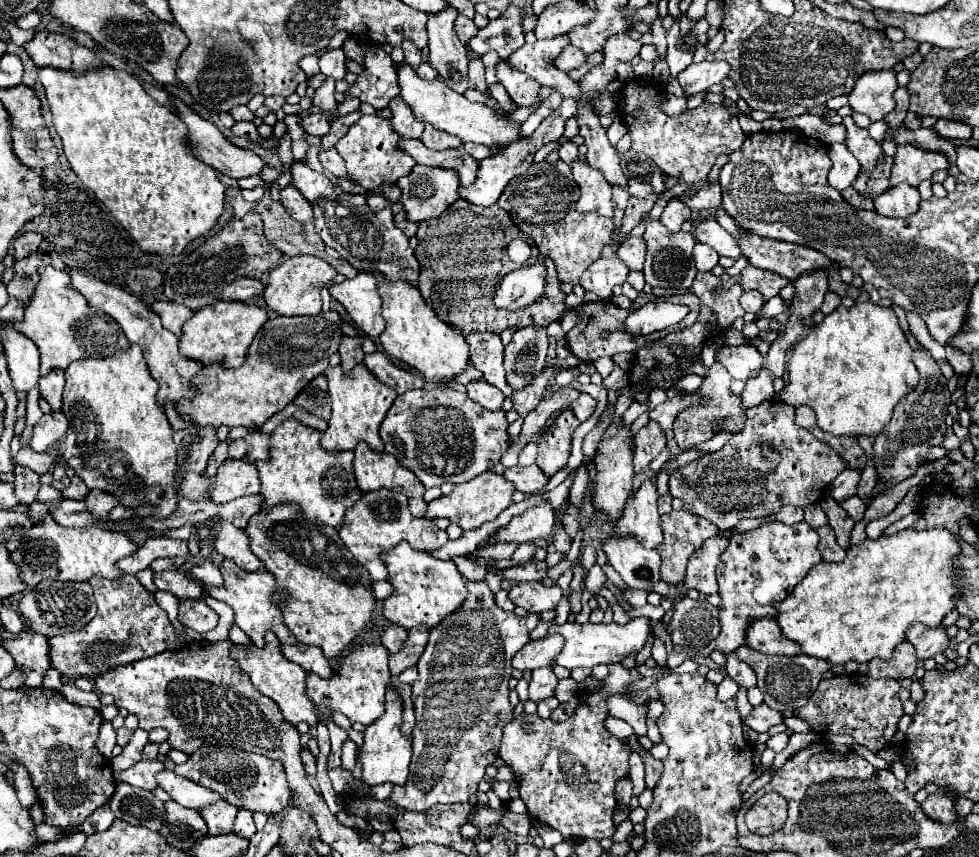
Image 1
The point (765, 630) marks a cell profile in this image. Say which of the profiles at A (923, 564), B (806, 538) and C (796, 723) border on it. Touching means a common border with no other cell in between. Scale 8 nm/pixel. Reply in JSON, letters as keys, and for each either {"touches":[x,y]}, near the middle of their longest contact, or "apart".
{"A":{"touches":[786,636]},"B":{"touches":[754,620]},"C":"apart"}

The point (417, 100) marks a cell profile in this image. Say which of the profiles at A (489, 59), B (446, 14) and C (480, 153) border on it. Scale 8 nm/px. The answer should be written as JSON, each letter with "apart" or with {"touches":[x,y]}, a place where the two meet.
{"A":"apart","B":{"touches":[449,86]},"C":{"touches":[477,143]}}

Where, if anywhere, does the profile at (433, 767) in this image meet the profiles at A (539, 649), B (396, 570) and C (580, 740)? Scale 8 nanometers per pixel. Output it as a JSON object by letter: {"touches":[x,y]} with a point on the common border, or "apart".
{"A":{"touches":[517,651]},"B":{"touches":[456,608]},"C":{"touches":[502,736]}}

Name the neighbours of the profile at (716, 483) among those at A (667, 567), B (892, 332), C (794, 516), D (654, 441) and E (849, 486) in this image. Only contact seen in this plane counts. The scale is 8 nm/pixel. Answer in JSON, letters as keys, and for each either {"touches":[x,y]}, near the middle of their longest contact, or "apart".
{"A":{"touches":[702,517]},"B":{"touches":[785,402]},"C":{"touches":[783,507]},"D":"apart","E":{"touches":[832,480]}}

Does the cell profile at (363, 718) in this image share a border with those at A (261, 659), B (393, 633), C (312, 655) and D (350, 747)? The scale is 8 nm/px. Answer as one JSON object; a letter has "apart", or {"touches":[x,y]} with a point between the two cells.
{"A":{"touches":[306,691]},"B":{"touches":[386,648]},"C":{"touches":[320,676]},"D":"apart"}

